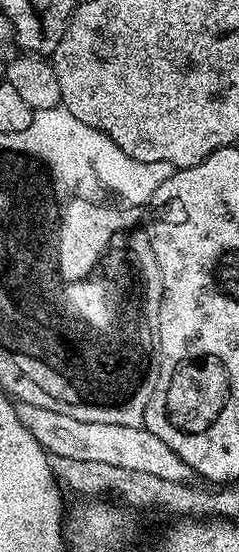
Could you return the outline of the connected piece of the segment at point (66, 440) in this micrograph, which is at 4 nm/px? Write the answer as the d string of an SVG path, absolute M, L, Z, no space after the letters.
M29 401L16 402L17 414L25 427L35 439L44 446L52 456L63 456L64 459L94 460L96 462L111 463L114 467L130 468L133 471L145 471L150 475L157 475L161 479L174 483L188 482L194 476L191 467L163 443L151 431L140 425L112 425L111 423L95 423L92 419L74 415L60 408L48 409L45 405L32 405Z

